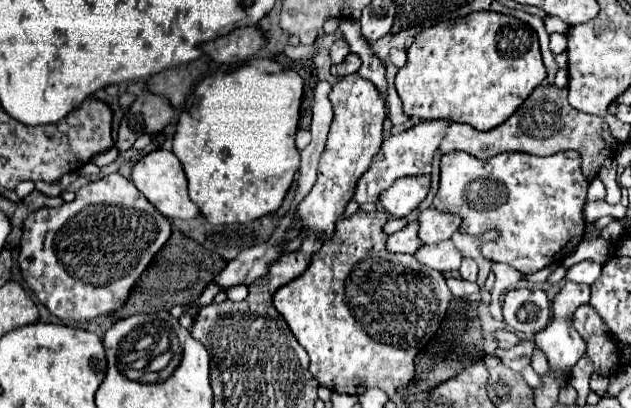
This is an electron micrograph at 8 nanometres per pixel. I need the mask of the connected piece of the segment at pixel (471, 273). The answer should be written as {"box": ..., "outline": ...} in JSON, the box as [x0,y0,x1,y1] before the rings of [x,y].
{"box":[459,259,477,283],"outline":[[[463,259],[461,269],[459,269],[459,275],[461,275],[461,279],[473,283],[477,279],[477,263],[473,259]]]}

